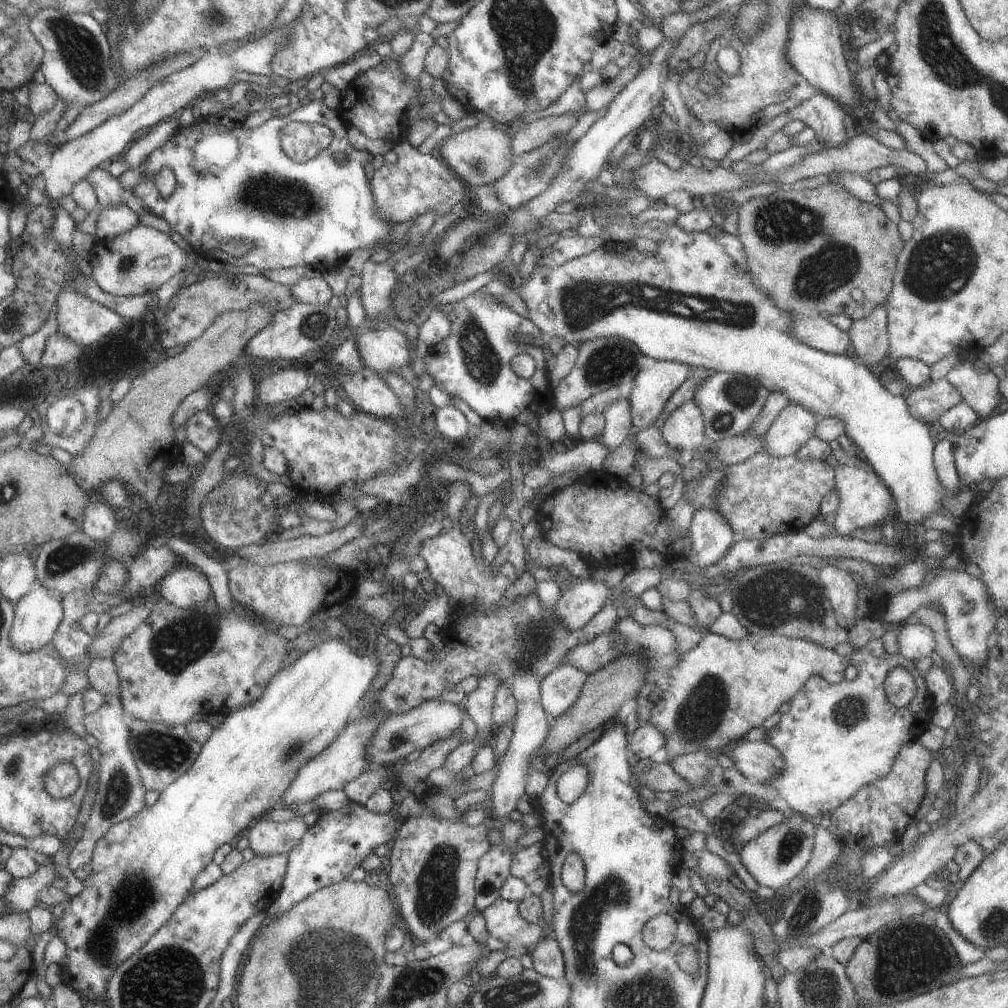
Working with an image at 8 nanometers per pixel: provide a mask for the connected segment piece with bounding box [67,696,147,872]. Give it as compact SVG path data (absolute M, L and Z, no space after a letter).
M105 696L103 706L97 708L93 714L83 716L79 722L87 730L87 734L91 734L97 740L97 750L101 752L101 760L99 760L99 782L97 782L97 792L91 806L91 814L87 822L83 824L81 838L75 842L75 846L69 852L67 868L71 872L75 872L81 864L91 860L93 846L97 844L97 840L101 840L101 836L111 826L135 816L139 810L147 806L143 800L147 790L139 782L137 766L129 750L129 726L125 726L123 722L123 706L121 706L119 696Z

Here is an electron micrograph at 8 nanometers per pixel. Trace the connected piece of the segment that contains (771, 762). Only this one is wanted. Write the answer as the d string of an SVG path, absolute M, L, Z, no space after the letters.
M733 740L727 744L727 758L733 762L733 768L747 778L749 784L763 784L781 768L781 754L765 740Z

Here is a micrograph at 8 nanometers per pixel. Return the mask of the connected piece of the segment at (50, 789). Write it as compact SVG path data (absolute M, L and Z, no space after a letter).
M55 762L49 770L41 774L41 784L49 798L69 798L81 784L79 770L73 766L73 762Z

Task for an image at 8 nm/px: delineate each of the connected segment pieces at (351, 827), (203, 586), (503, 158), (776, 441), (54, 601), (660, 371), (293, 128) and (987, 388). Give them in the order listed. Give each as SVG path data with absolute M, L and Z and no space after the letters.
M349 800L339 810L319 814L315 824L307 828L297 846L287 854L287 868L281 882L281 890L277 892L277 898L267 908L267 912L271 916L281 916L309 894L347 880L355 866L361 866L361 862L371 856L377 846L391 844L393 834L397 832L397 826L401 822L399 814L395 812L395 816L391 816L391 812L395 810L375 814L365 806Z
M177 562L157 582L155 588L163 600L185 610L195 604L201 604L211 594L211 588L203 572L197 566L187 564L187 562Z
M475 126L475 128L465 128L457 134L449 134L441 142L433 144L439 148L441 160L451 168L459 180L467 184L467 188L479 188L497 182L513 164L513 154L509 148L509 136L505 136L499 130L493 130L491 126Z
M789 402L771 422L769 430L765 432L763 452L773 454L777 458L795 454L805 442L815 436L815 426L819 416L811 410Z
M39 582L15 602L15 616L11 636L21 650L35 650L45 646L63 618L61 596L53 594Z
M655 362L647 370L639 370L631 382L629 408L631 408L631 428L641 432L649 428L663 412L669 396L683 384L691 374L689 364L679 362Z
M289 122L279 130L279 146L283 154L297 164L313 160L333 140L331 128L311 122Z
M961 360L949 370L945 378L957 388L963 402L977 412L979 420L1001 410L1001 402L997 398L999 378L991 370L979 370L971 362L967 364Z

